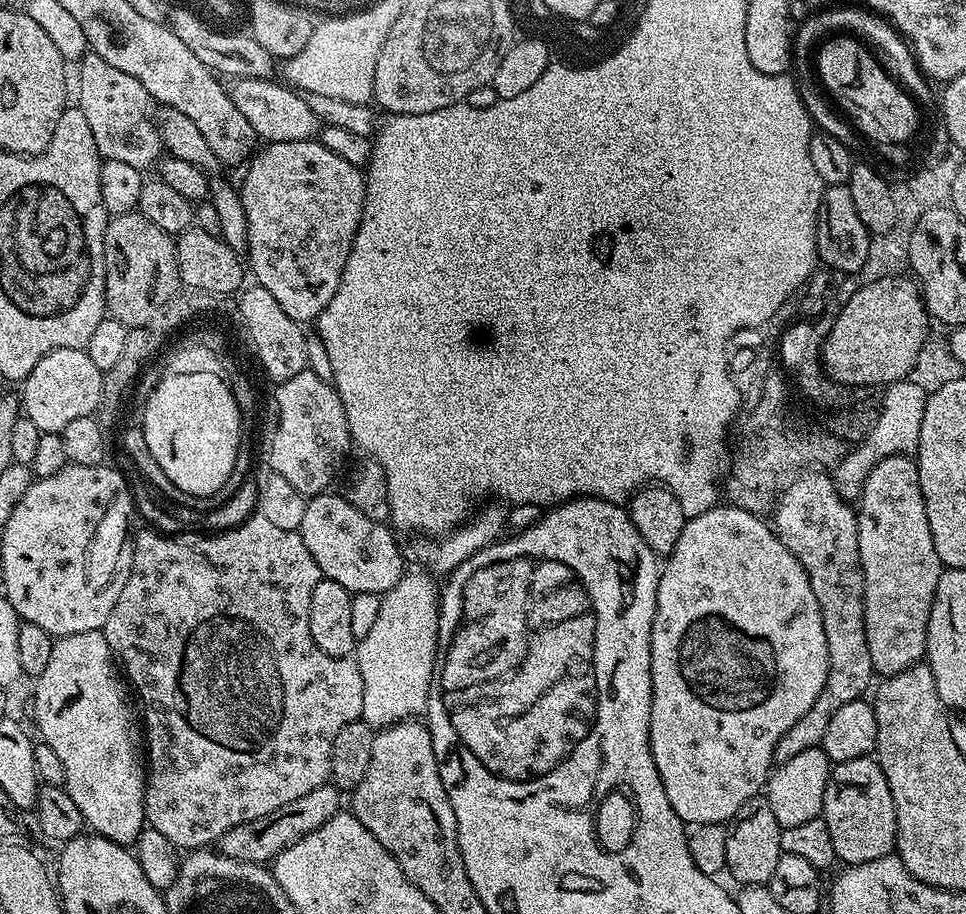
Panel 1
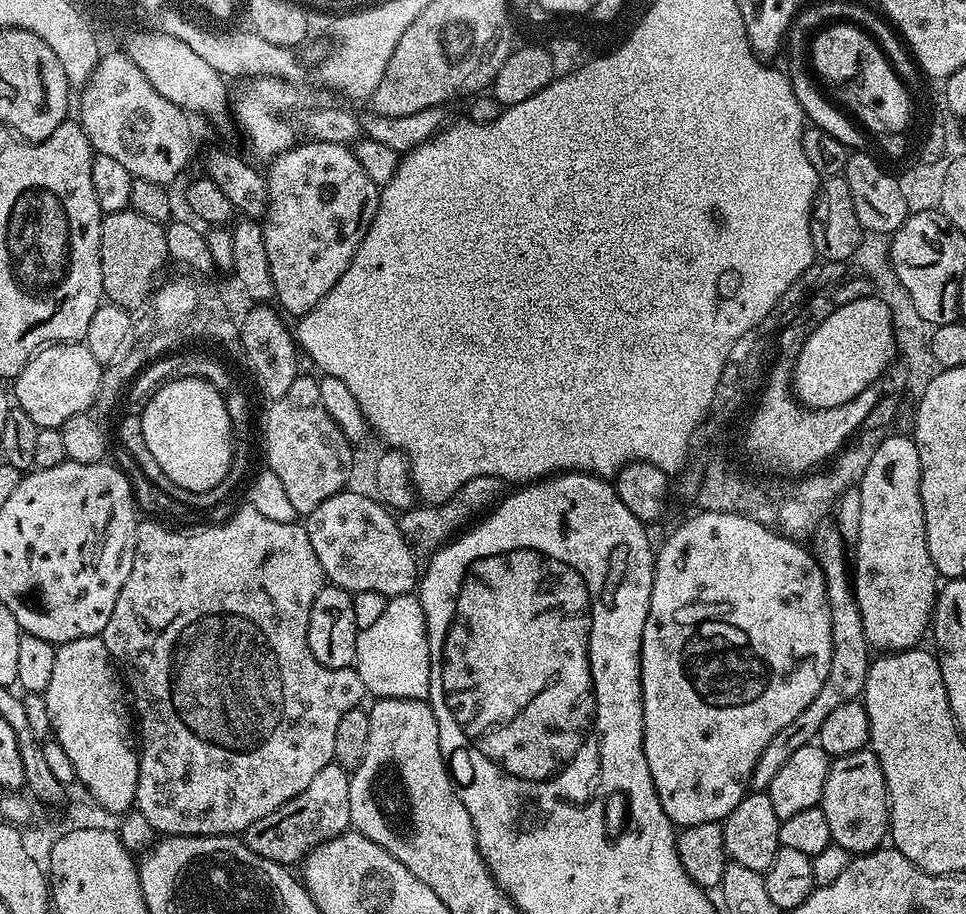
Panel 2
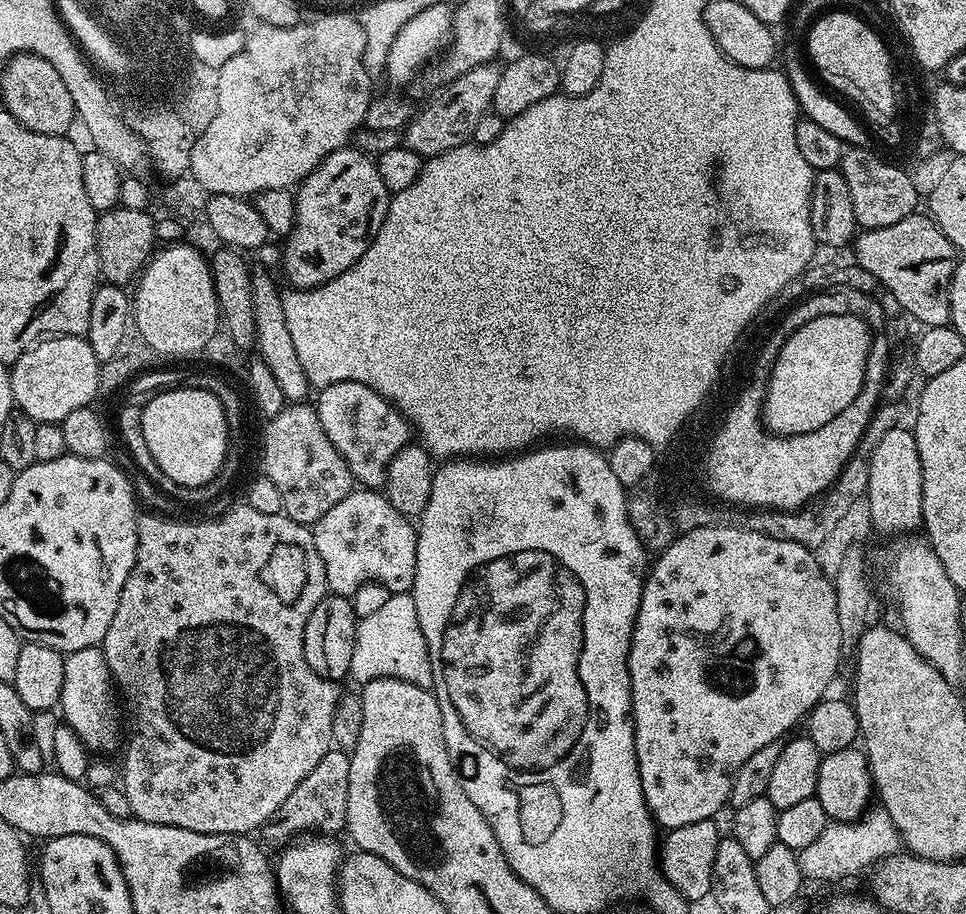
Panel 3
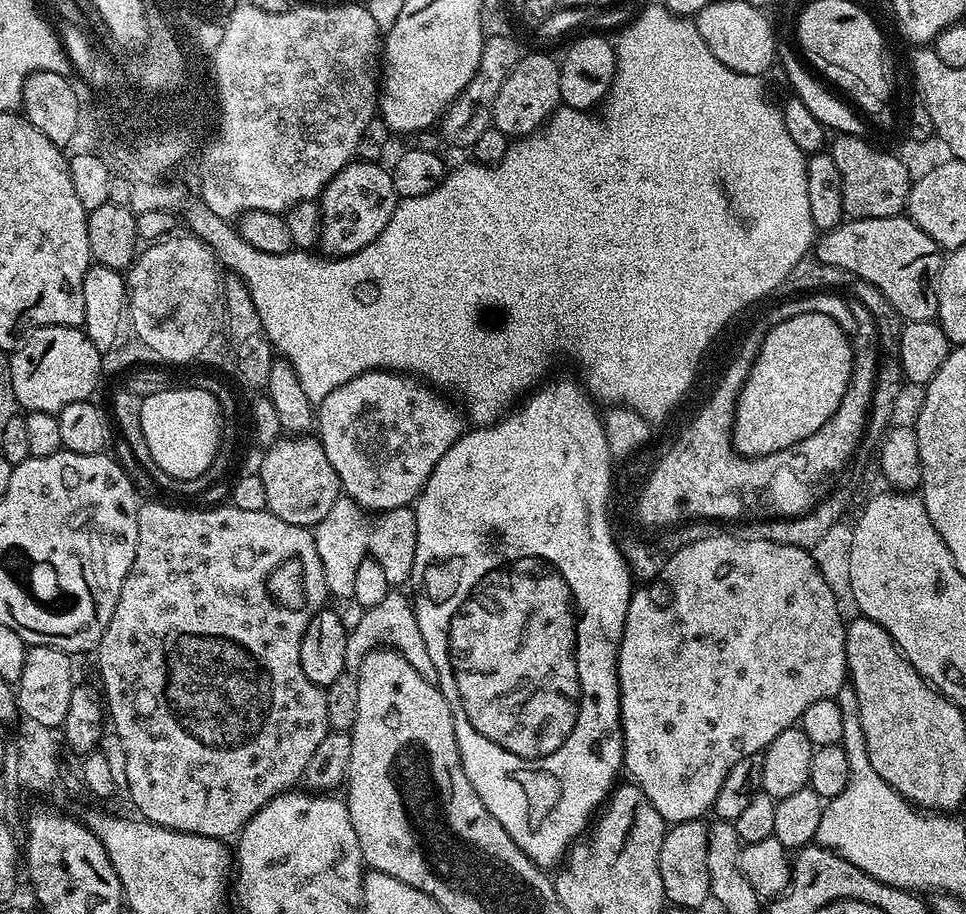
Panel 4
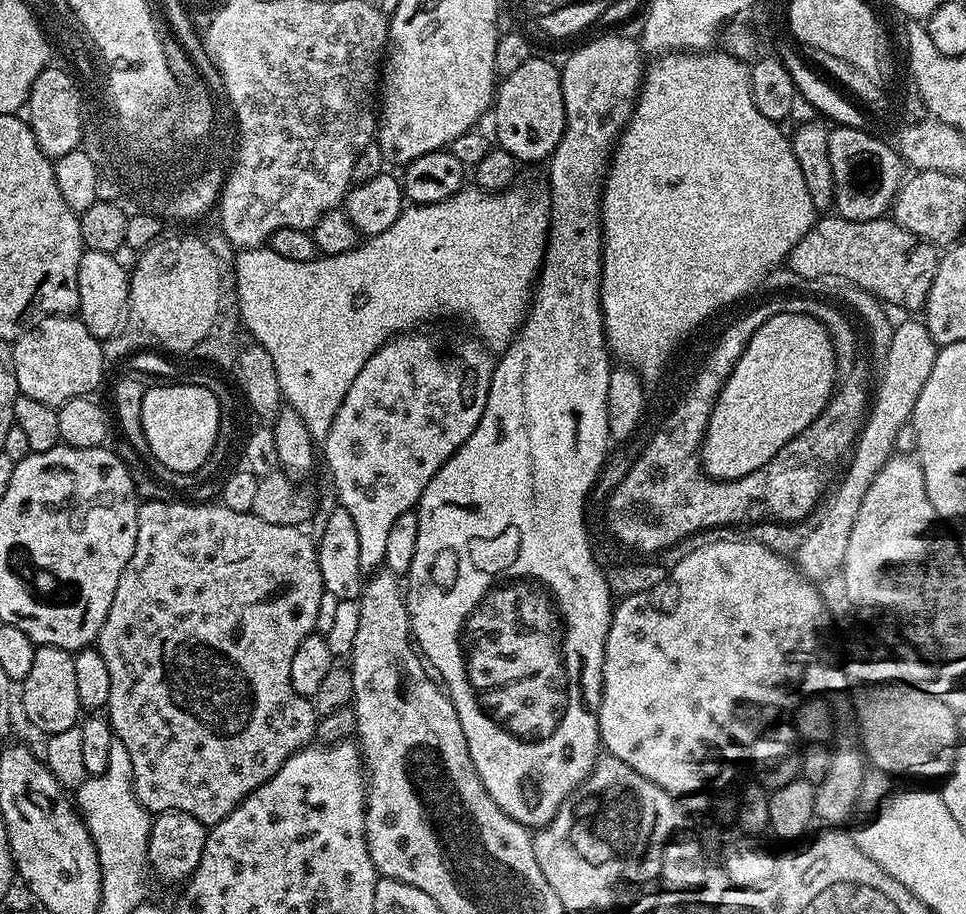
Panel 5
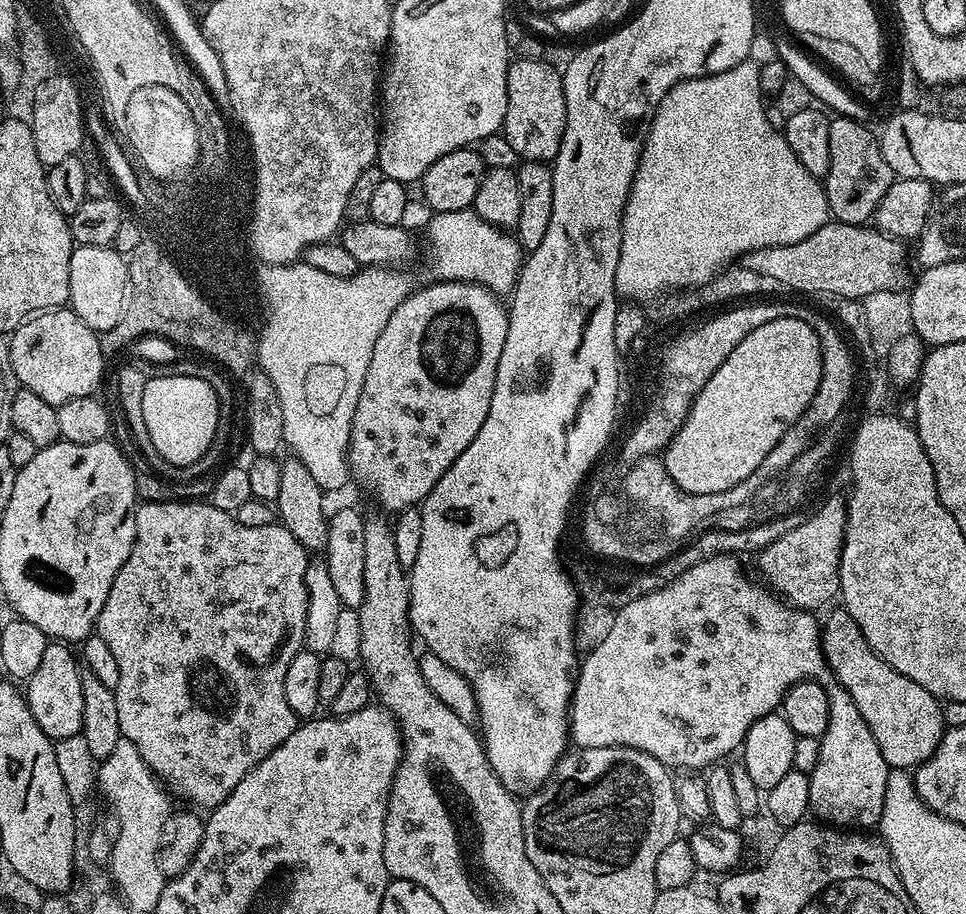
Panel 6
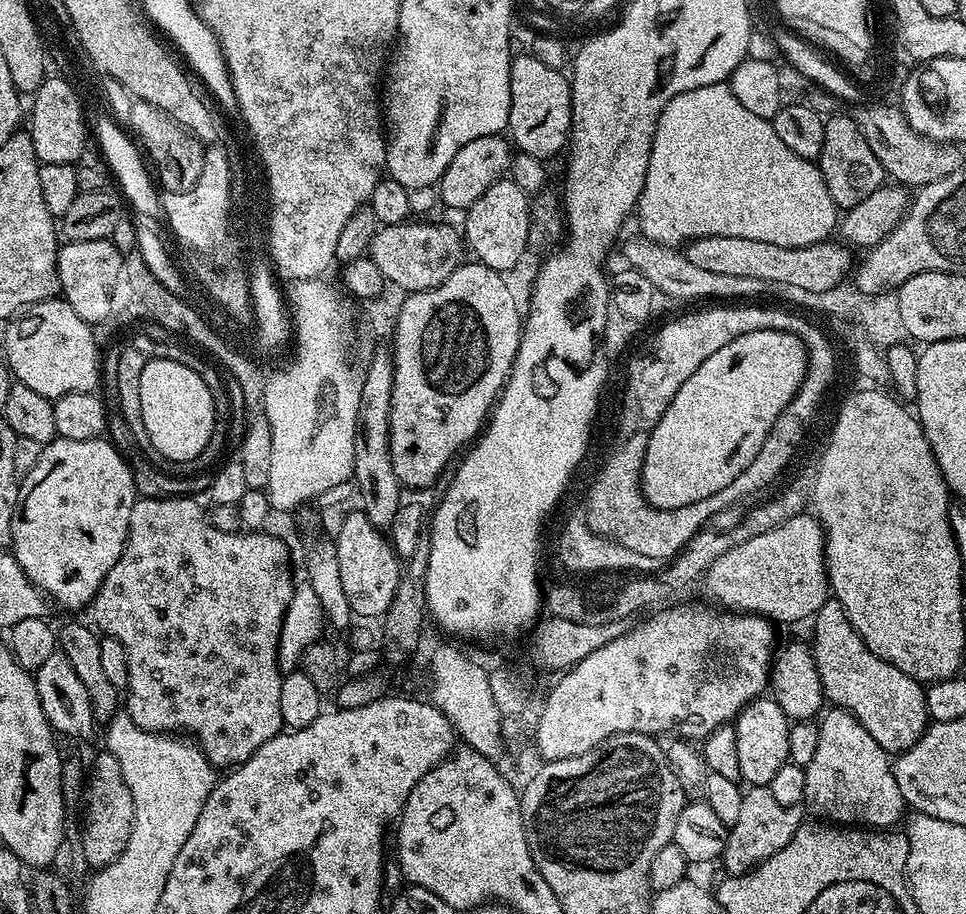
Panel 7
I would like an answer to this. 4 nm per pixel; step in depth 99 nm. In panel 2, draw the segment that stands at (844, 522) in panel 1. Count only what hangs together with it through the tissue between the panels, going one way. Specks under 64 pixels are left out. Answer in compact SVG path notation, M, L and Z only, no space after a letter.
M820 526L815 529L814 537L816 541L810 544L814 553L816 563L824 572L824 593L830 606L830 630L832 631L832 665L830 674L826 674L826 682L822 682L822 690L818 690L810 706L794 718L794 722L789 722L787 726L782 726L774 738L770 738L770 743L762 754L758 754L758 762L754 762L752 779L750 781L751 791L767 792L770 782L774 782L774 774L778 774L778 769L801 747L813 743L819 737L822 730L822 722L826 722L826 717L831 714L842 702L860 700L864 687L866 686L866 674L870 663L870 645L866 638L866 630L862 630L862 614L858 610L856 593L850 583L850 560L844 557L846 545L844 539L840 537L839 527L824 528Z

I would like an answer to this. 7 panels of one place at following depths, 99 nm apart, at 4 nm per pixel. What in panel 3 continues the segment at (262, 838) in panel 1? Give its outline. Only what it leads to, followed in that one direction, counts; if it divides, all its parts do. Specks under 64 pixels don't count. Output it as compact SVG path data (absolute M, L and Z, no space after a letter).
M331 748L322 756L318 765L298 782L298 790L274 810L271 818L264 823L263 843L287 846L305 834L335 835L345 829L347 795L349 793L349 762L351 757L343 749Z

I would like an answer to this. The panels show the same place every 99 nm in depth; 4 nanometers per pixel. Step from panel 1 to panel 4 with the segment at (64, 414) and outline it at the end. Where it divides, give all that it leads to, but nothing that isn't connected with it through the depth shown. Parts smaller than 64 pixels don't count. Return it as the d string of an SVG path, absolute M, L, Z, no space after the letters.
M50 326L35 329L11 353L8 369L14 398L25 413L59 414L63 408L70 406L70 402L82 402L93 395L92 391L102 377L102 354L80 328Z

